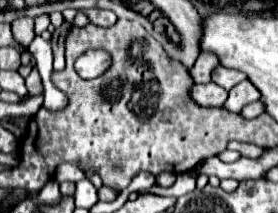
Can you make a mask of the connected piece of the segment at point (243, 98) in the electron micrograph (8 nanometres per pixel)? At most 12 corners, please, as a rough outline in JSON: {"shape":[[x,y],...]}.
{"shape":[[248,80],[230,90],[224,108],[238,114],[260,98]]}

